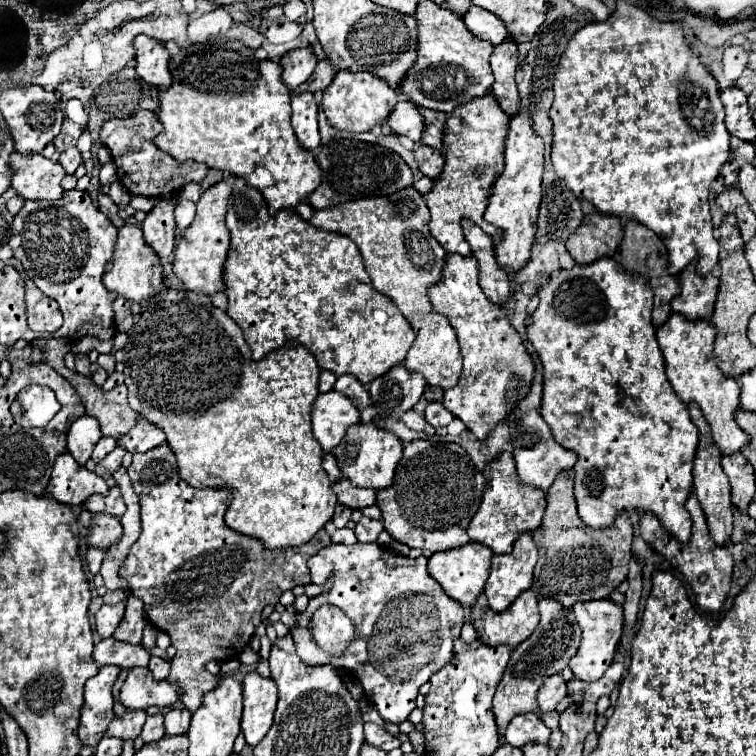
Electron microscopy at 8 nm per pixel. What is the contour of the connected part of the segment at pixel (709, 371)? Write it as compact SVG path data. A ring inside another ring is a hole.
M673 313L657 331L657 341L665 357L665 373L671 381L675 393L685 401L695 401L705 419L711 425L713 441L723 455L733 455L743 451L749 443L749 435L735 423L735 411L739 407L739 385L735 377L725 375L717 367L717 357L713 355L713 343L717 329L711 321L689 321L679 313Z

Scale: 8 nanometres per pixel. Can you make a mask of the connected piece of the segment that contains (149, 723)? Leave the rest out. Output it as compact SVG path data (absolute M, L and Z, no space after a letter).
M157 713L157 715L149 715L147 721L145 721L145 727L141 731L141 737L145 739L145 743L151 743L151 741L157 741L165 735L165 727L163 727L163 713Z

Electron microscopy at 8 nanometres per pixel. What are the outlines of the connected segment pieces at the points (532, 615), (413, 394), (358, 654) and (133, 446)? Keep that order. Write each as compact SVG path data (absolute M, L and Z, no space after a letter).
M529 589L521 593L503 613L489 607L481 611L481 595L471 607L471 623L479 639L487 645L511 645L523 643L537 627L537 595Z
M397 365L377 377L371 383L369 393L381 419L399 419L423 397L425 387L427 383L423 375L409 373L403 365Z
M355 543L355 545L329 545L321 549L317 555L309 559L311 569L311 581L321 585L323 581L335 577L333 587L327 593L321 593L319 597L309 601L309 607L299 617L299 627L291 629L291 635L295 639L295 647L301 649L303 641L307 641L307 615L319 609L319 605L339 605L341 611L351 619L355 627L355 639L349 643L349 647L339 657L305 657L305 661L319 665L317 659L323 663L329 663L335 669L347 669L351 671L359 683L365 689L365 695L375 703L379 715L385 721L401 723L409 717L409 713L415 709L415 697L419 695L419 687L431 679L435 671L439 671L449 659L453 659L453 641L461 635L463 625L463 607L453 601L441 585L429 575L427 571L427 559L425 557L403 557L403 555L391 555L385 549L381 549L377 543Z
M139 419L139 423L127 435L117 439L117 445L129 451L131 455L135 455L135 453L145 453L149 449L155 449L163 441L165 441L165 433L159 427L155 427L147 419Z

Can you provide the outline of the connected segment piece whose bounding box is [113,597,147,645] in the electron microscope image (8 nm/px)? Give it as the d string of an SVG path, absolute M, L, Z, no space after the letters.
M129 597L127 599L125 619L121 621L121 625L117 627L117 631L113 633L113 637L117 641L123 641L123 643L139 645L145 625L147 625L147 619L145 619L145 613L143 613L143 605L139 603L137 597Z

